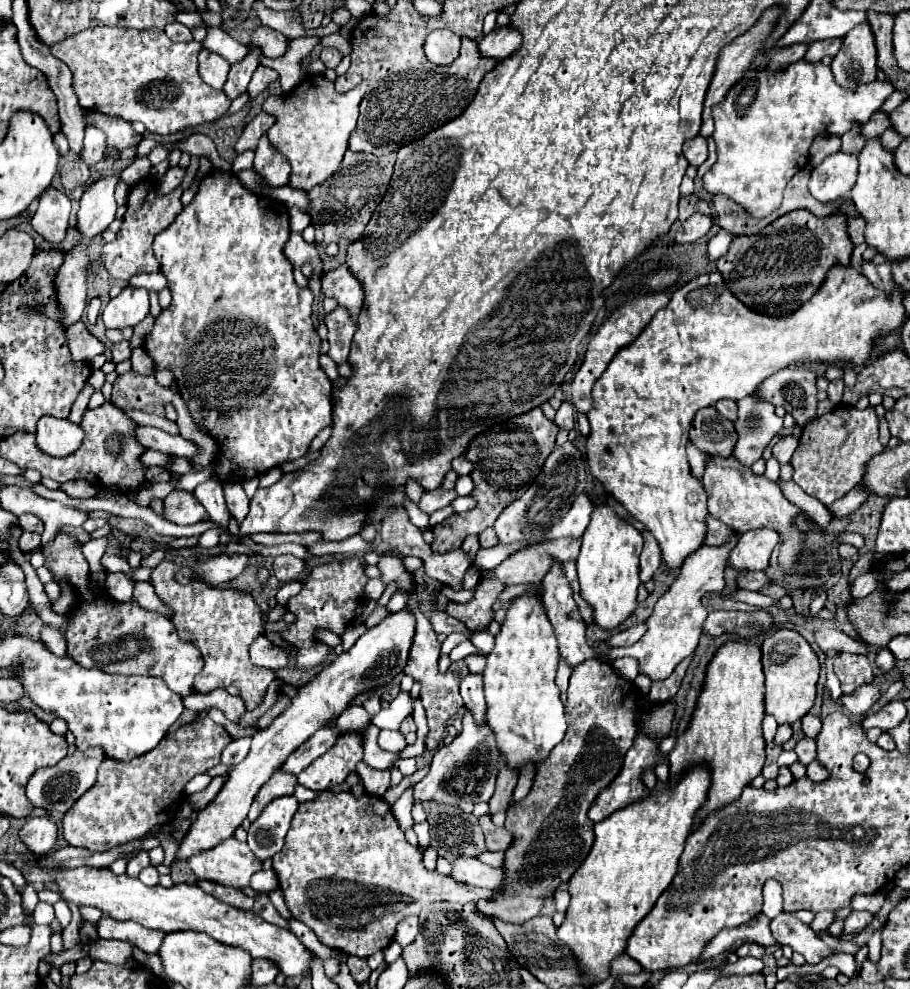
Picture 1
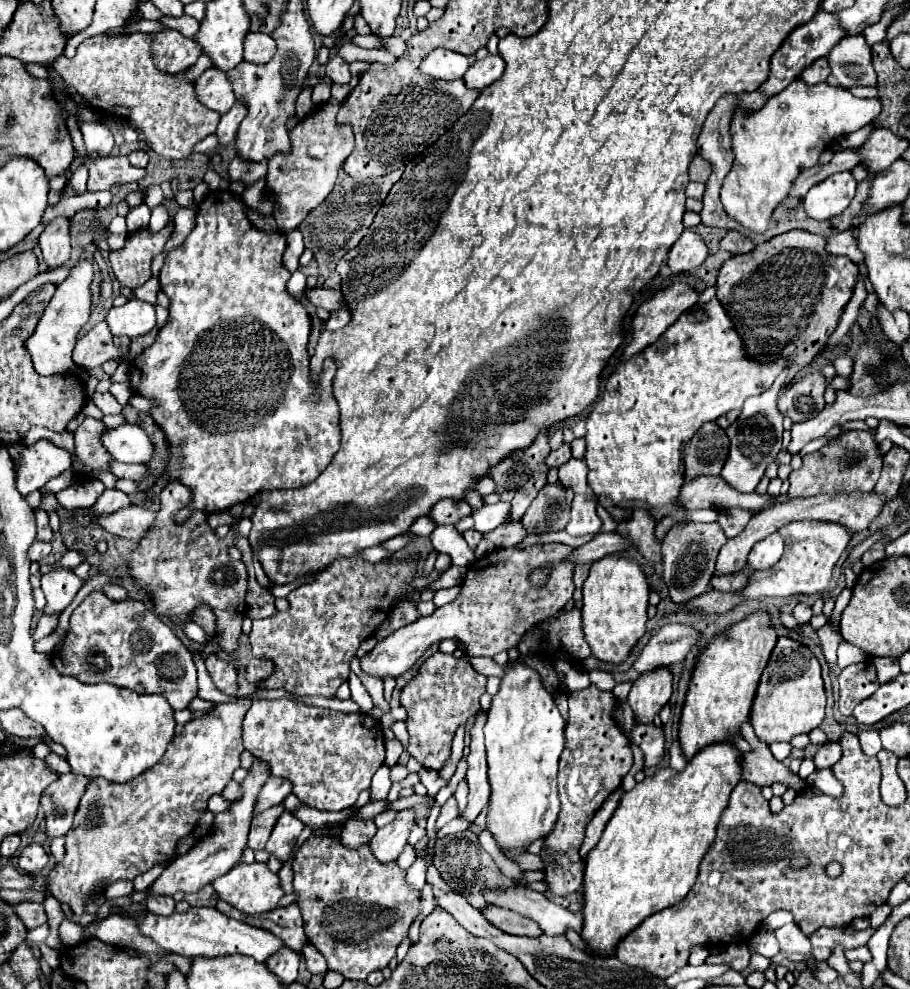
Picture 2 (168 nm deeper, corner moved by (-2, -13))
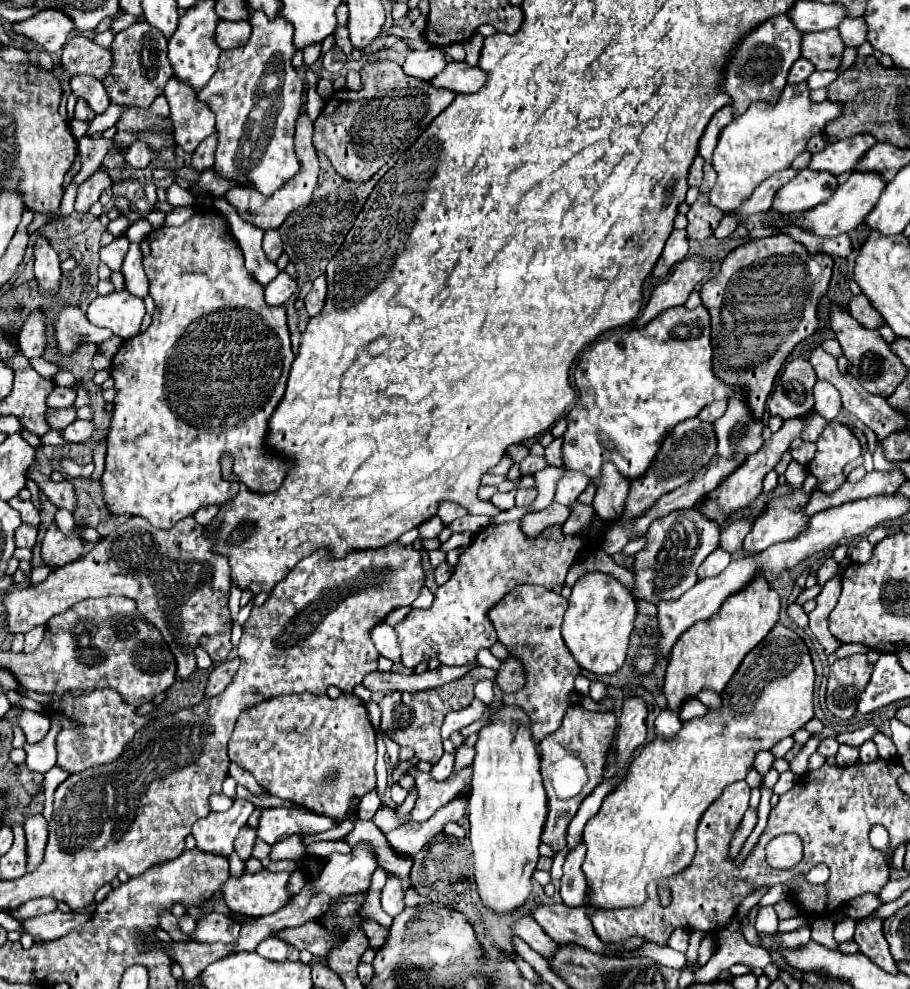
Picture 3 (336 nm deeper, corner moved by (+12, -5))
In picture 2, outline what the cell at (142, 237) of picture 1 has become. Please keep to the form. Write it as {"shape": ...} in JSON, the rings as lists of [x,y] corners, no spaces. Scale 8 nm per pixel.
{"shape":[[[172,219],[158,233],[152,233],[150,229],[134,231],[128,235],[124,249],[110,253],[110,267],[122,287],[138,289],[152,277],[150,263],[154,255],[162,251],[172,231],[174,231]]]}

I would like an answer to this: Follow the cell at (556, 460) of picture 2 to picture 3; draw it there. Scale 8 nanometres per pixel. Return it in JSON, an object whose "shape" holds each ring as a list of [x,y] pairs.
{"shape":[[[528,455],[524,461],[522,461],[522,465],[520,465],[522,469],[522,475],[528,475],[528,473],[536,473],[536,471],[540,471],[540,469],[544,469],[546,467],[546,459],[544,457],[534,457],[534,455]]]}

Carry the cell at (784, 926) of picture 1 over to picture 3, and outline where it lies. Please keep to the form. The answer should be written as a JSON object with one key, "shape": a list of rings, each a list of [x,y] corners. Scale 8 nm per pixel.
{"shape":[[[770,905],[768,907],[760,907],[754,927],[756,927],[756,931],[762,931],[762,933],[776,933],[778,917],[776,917],[774,907],[770,907]]]}

